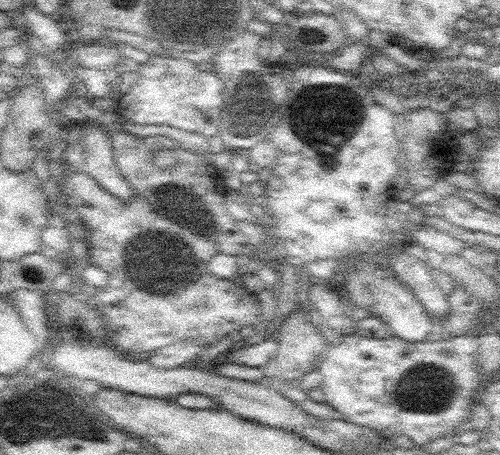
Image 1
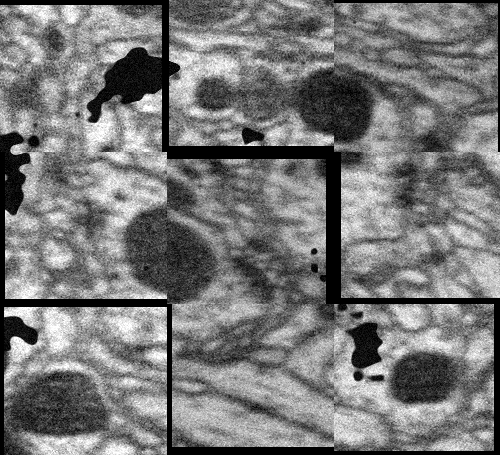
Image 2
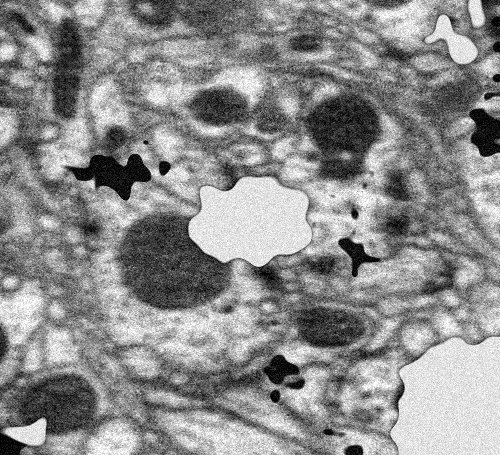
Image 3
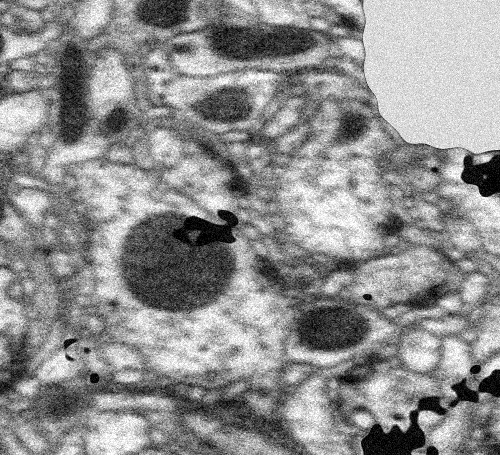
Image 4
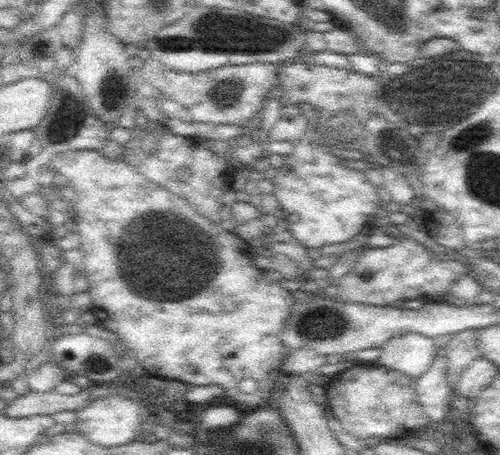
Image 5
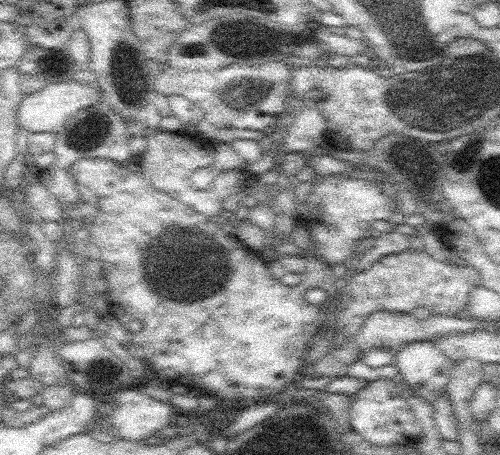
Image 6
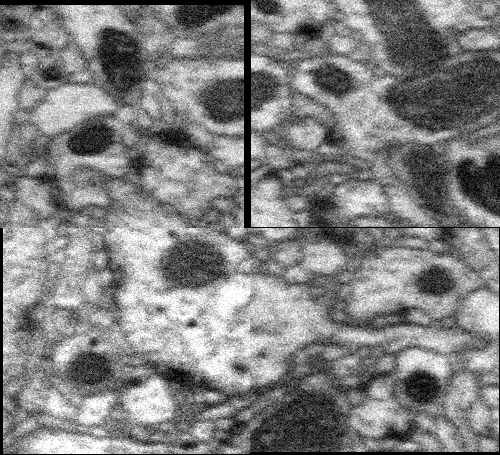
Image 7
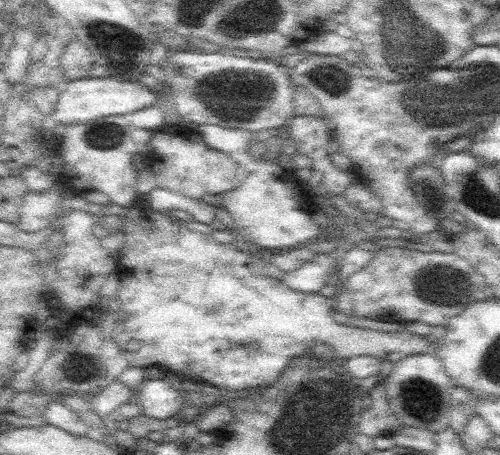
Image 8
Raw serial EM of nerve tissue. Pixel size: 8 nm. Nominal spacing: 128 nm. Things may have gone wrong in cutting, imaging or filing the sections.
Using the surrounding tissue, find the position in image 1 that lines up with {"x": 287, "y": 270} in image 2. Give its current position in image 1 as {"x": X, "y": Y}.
{"x": 287, "y": 273}

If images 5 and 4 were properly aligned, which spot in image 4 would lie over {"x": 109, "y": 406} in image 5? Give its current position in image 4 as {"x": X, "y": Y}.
{"x": 123, "y": 413}

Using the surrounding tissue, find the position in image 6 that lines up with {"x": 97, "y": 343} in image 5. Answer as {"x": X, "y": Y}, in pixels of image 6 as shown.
{"x": 111, "y": 350}

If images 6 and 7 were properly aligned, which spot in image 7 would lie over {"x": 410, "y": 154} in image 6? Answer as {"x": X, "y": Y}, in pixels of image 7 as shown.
{"x": 411, "y": 153}

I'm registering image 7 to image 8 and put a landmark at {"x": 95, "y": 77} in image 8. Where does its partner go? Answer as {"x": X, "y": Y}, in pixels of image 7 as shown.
{"x": 89, "y": 82}

